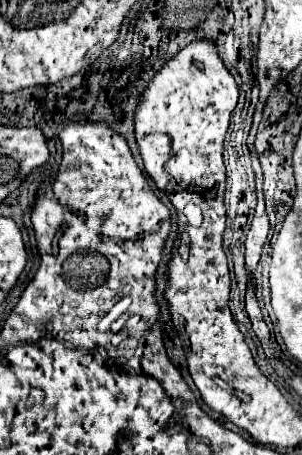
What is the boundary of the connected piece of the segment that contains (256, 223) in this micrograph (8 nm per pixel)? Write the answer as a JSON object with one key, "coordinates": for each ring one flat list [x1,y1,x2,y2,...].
{"coordinates":[[255,173,255,181,257,181,257,209,253,215,253,223,251,229,247,233,245,239,245,265,249,271,253,271,259,263,263,245,269,237,269,217,265,213,265,201,263,201,263,173]]}

